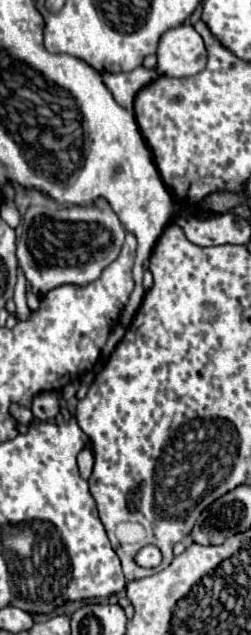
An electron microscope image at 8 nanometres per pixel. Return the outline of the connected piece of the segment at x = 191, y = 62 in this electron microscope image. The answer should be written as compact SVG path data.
M179 25L161 35L157 45L157 75L191 77L205 69L205 45L189 25Z

